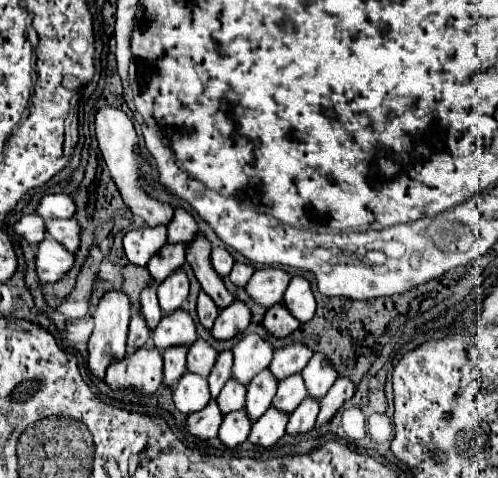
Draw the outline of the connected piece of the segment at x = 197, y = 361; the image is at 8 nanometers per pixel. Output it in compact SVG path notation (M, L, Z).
M198 339L190 349L188 349L188 361L186 361L186 369L200 375L200 377L208 377L214 361L216 361L218 353L202 339Z

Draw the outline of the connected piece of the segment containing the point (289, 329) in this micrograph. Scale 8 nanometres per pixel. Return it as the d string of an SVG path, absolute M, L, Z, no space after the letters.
M280 303L280 305L274 305L266 311L266 317L264 317L264 329L274 335L274 337L288 337L290 333L294 333L296 329L300 327L300 323L288 313L288 309Z

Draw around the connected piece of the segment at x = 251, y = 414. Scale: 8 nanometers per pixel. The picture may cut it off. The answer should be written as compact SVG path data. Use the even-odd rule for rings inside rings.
M266 369L252 379L246 393L246 415L250 423L256 423L268 411L272 397L276 395L276 387L278 387L278 381Z

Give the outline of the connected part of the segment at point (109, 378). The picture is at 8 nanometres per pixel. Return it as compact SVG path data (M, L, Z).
M154 345L140 347L110 365L104 381L110 389L152 395L162 385L162 353Z

